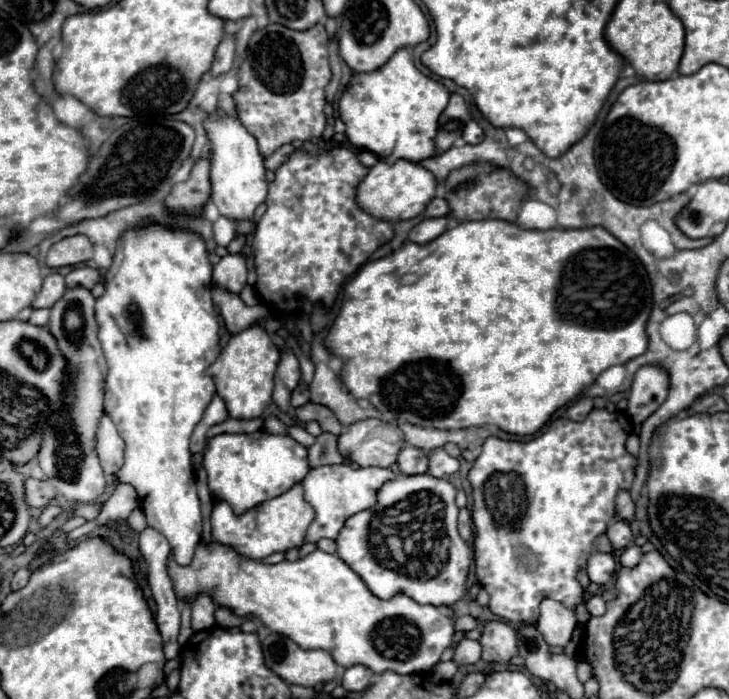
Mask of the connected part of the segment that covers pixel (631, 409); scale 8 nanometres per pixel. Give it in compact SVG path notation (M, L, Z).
M644 365L636 371L626 409L634 427L638 427L664 403L664 399L668 397L668 389L670 383L668 383L668 373L664 369L654 365Z

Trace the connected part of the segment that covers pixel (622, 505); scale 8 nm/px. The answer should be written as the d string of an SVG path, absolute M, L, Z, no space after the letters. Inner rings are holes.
M620 489L616 495L616 515L626 521L634 519L634 503L630 499L630 493L624 489Z

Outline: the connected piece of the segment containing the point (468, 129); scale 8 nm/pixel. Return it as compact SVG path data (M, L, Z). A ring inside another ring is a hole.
M472 119L472 121L466 123L462 139L464 139L466 143L472 143L472 145L474 145L474 143L480 143L480 141L484 139L484 131L482 131L482 127Z

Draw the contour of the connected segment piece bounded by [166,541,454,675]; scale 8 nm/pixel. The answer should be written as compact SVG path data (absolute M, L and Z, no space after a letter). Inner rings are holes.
M200 541L190 565L182 567L170 555L166 567L178 599L192 601L200 593L208 593L216 605L228 607L238 617L256 617L270 631L294 639L294 643L298 643L298 647L302 649L330 651L332 659L342 667L352 667L360 663L374 673L394 671L398 675L430 671L440 661L442 651L450 645L454 637L454 621L440 613L438 607L418 605L406 595L394 595L392 599L382 601L370 593L366 583L338 555L330 555L320 549L296 561L280 561L276 565L268 565L256 559L242 557L228 545L216 541Z

